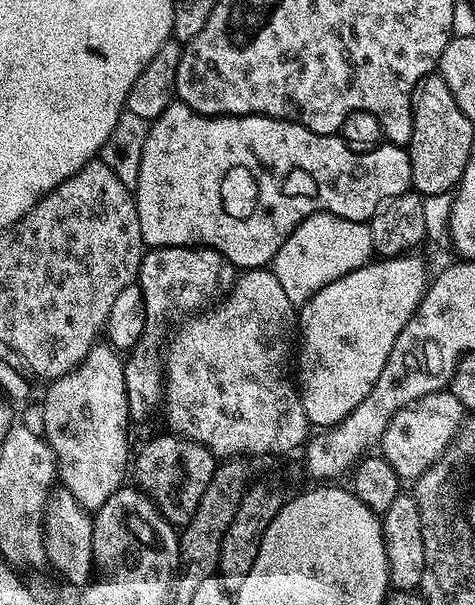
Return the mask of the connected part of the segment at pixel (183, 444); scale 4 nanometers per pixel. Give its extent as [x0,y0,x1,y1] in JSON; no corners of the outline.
[134,432,218,528]

